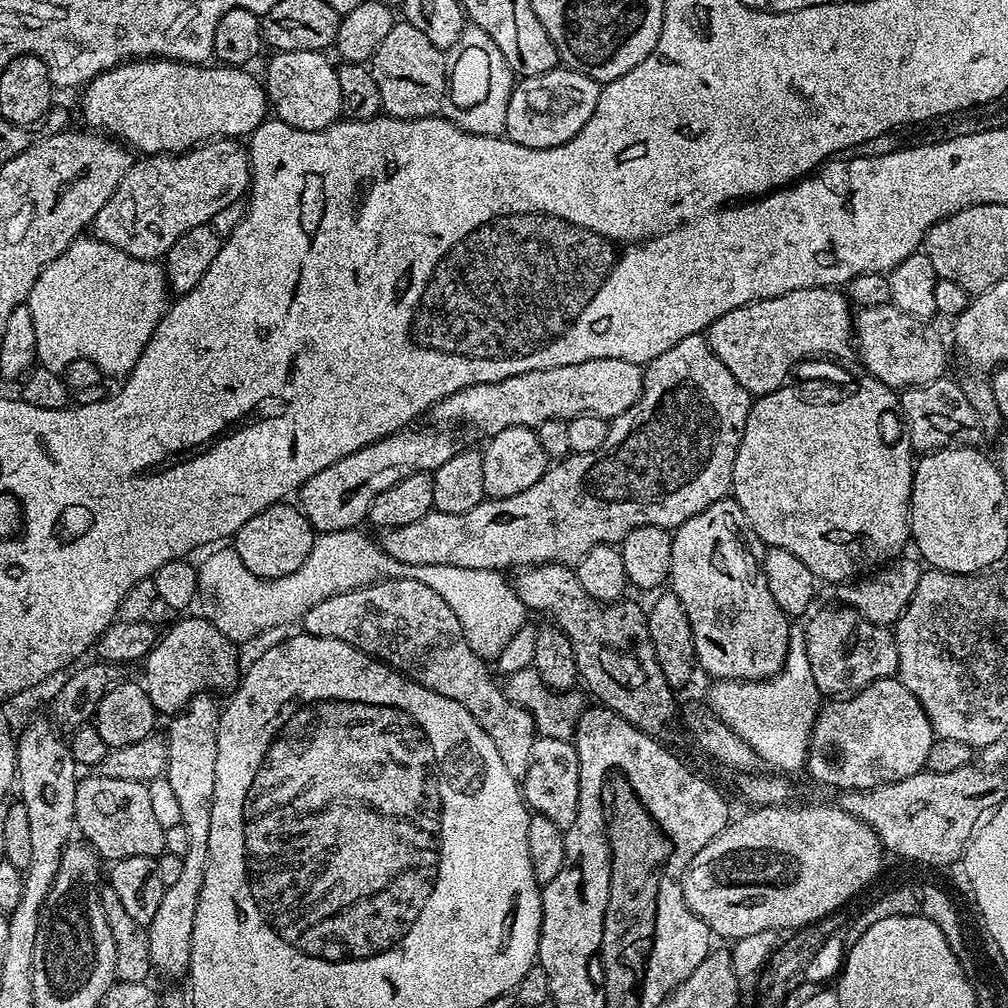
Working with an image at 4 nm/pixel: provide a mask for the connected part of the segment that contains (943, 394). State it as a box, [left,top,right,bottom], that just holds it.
[899,378,982,454]

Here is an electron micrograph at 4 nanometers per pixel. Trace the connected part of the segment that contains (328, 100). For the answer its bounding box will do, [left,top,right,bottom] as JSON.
[264,51,344,132]

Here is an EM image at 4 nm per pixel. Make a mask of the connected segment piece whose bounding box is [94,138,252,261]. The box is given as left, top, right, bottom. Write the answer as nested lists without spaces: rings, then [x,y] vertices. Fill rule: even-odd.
[[[217,138],[190,148],[183,154],[144,156],[137,159],[122,182],[118,182],[118,190],[114,190],[111,200],[102,206],[94,224],[95,227],[104,228],[107,243],[115,244],[121,252],[127,252],[139,260],[159,261],[167,257],[168,248],[174,246],[174,242],[178,242],[186,230],[209,223],[218,210],[239,201],[249,191],[251,179],[248,149],[236,138]]]

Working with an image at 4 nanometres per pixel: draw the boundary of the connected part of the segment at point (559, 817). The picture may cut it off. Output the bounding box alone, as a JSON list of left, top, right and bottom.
[522,738,580,830]

